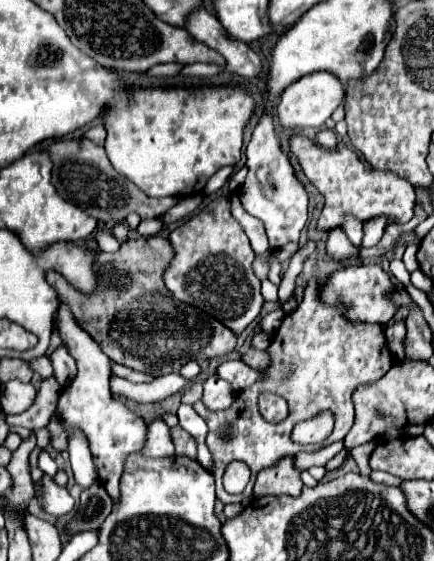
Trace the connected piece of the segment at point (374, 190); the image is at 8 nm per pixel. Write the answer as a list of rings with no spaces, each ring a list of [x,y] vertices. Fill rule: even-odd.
[[[291,136],[289,148],[297,156],[307,180],[325,196],[325,206],[317,220],[317,230],[327,232],[339,228],[341,222],[345,220],[345,214],[351,214],[361,222],[367,222],[381,214],[399,218],[399,224],[405,224],[413,218],[415,188],[395,172],[375,168],[367,170],[353,150],[349,148],[325,150],[307,136]]]

